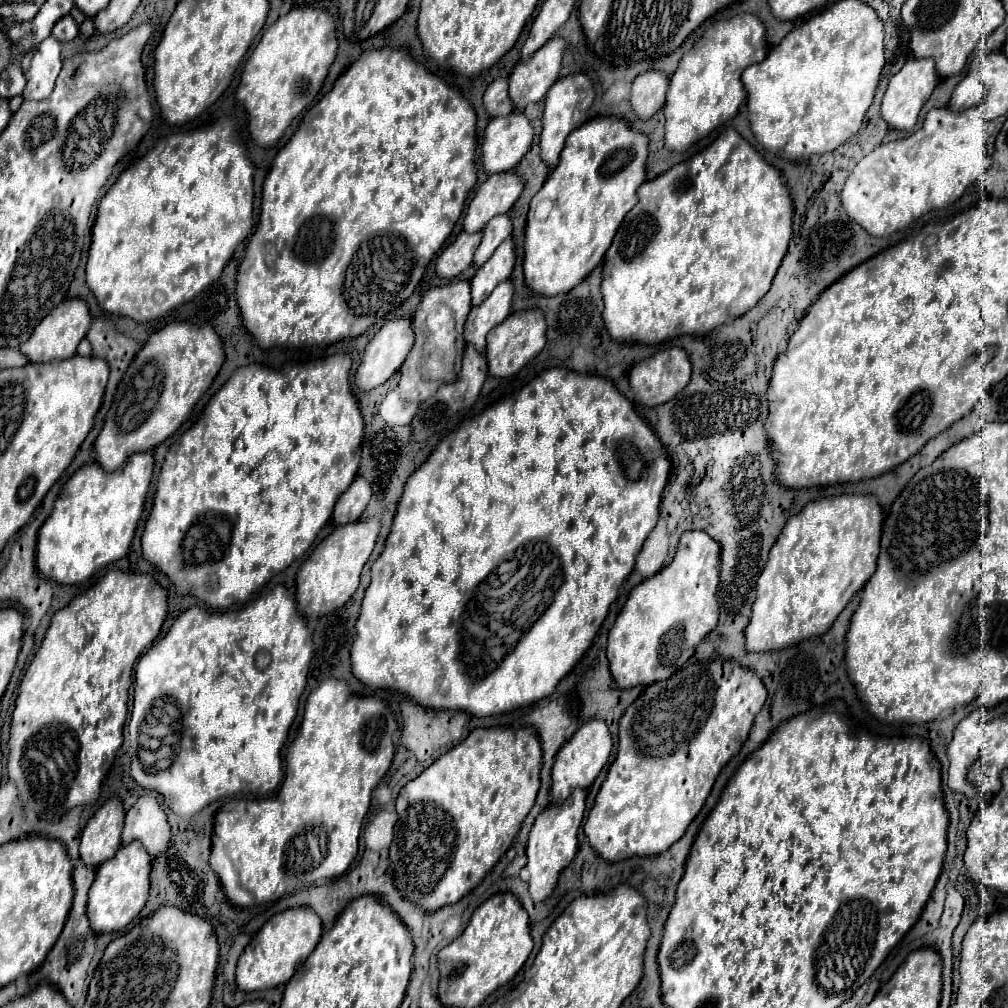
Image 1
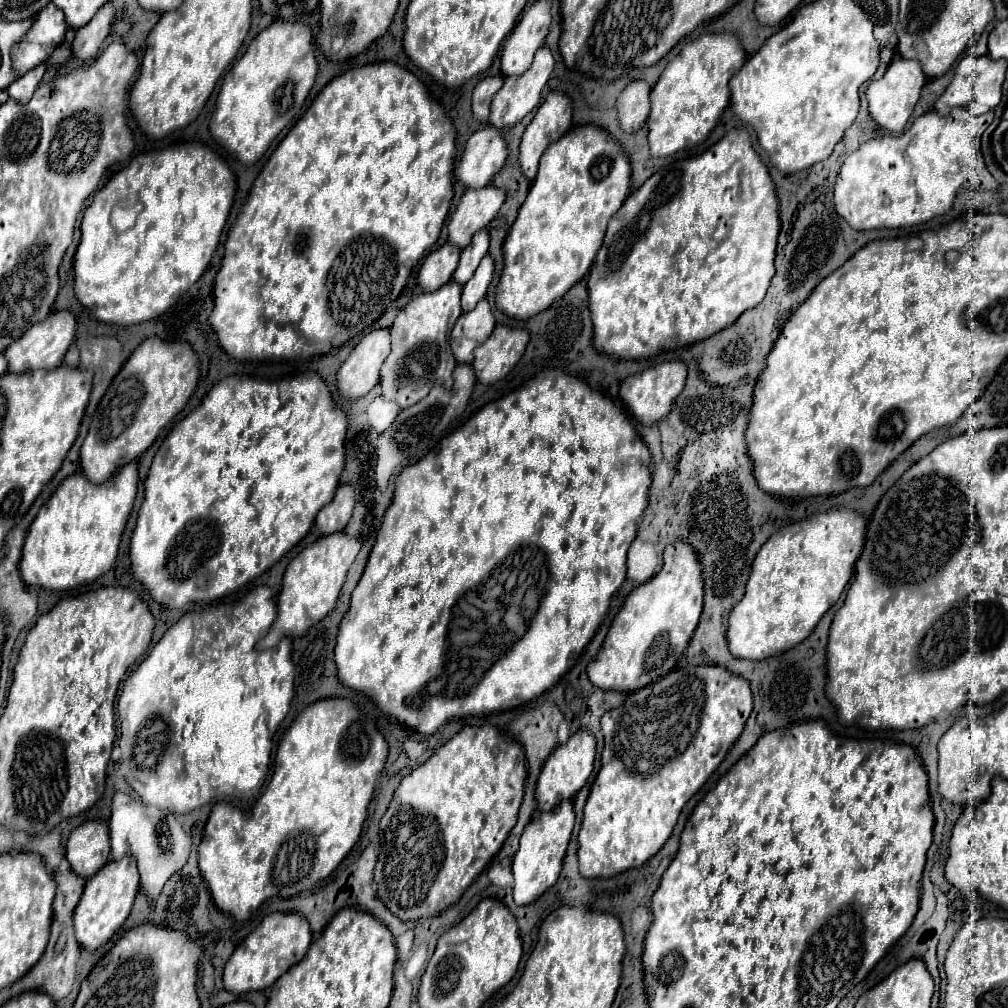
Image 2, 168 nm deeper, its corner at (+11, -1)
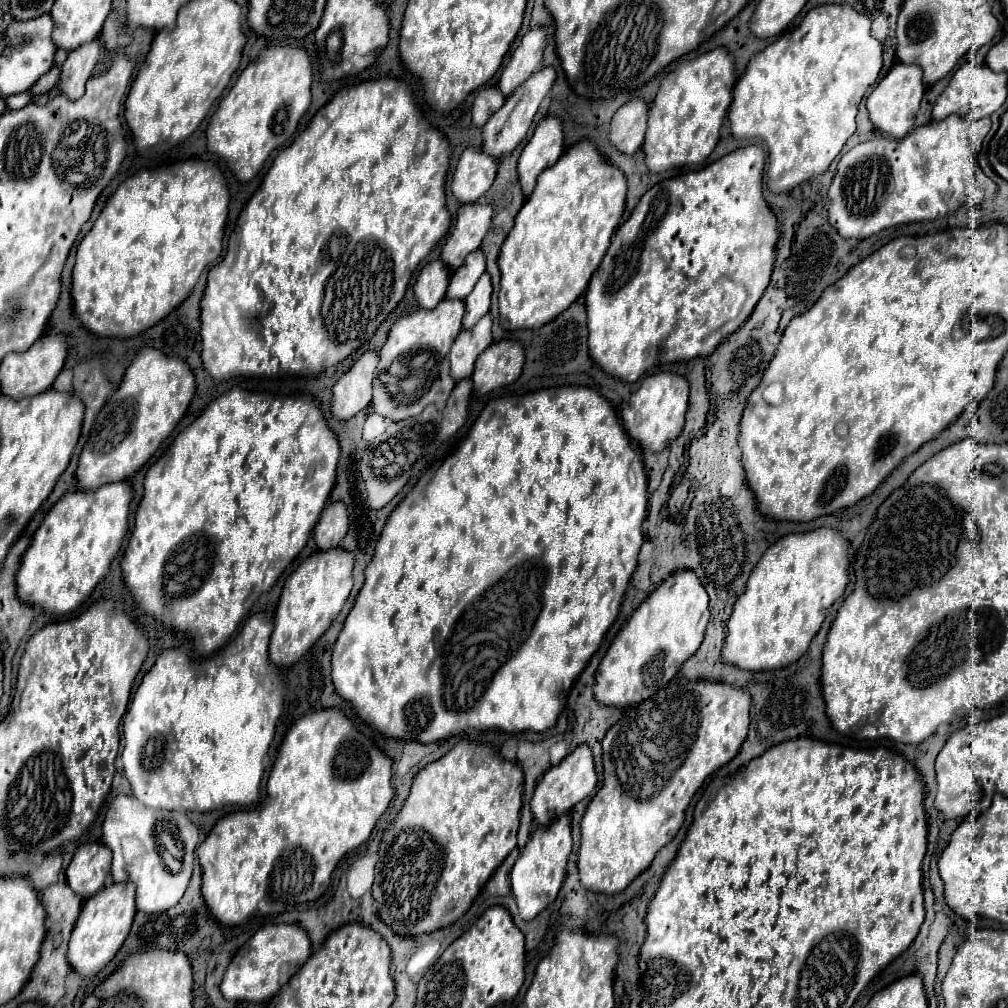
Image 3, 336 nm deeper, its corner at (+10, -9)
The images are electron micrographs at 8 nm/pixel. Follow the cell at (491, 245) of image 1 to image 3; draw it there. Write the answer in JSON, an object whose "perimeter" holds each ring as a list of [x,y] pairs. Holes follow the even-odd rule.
{"perimeter":[[[477,249],[473,253],[469,253],[465,263],[451,275],[447,297],[465,299],[473,291],[475,281],[483,275],[483,271],[485,271],[485,255],[481,253],[481,249]]]}

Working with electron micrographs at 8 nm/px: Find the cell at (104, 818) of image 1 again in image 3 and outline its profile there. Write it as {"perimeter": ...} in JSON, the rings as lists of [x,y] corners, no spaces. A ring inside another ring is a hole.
{"perimeter":[[[83,843],[73,853],[73,859],[65,871],[67,883],[77,895],[87,899],[109,883],[109,867],[111,849],[105,843]]]}

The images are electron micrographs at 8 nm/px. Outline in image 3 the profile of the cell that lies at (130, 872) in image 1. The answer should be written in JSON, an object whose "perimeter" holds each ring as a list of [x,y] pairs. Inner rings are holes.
{"perimeter":[[[125,881],[125,883],[111,883],[103,887],[99,893],[89,897],[81,909],[81,917],[77,919],[77,925],[71,933],[69,941],[69,963],[71,967],[81,973],[83,977],[93,977],[99,973],[119,951],[123,945],[131,923],[135,915],[135,885]]]}

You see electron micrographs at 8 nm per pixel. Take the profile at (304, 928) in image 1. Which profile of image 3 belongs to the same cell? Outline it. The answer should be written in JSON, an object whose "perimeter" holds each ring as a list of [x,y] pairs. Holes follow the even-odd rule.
{"perimeter":[[[287,923],[265,925],[231,959],[221,983],[221,993],[227,1001],[269,1001],[289,981],[289,977],[307,961],[309,955],[311,941],[303,927]]]}

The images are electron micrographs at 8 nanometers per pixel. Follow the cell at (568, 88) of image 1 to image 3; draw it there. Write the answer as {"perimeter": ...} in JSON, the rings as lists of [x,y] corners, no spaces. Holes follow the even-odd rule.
{"perimeter":[[[547,115],[535,127],[533,137],[519,157],[519,183],[529,197],[537,185],[537,177],[551,167],[563,153],[563,123],[555,115]]]}

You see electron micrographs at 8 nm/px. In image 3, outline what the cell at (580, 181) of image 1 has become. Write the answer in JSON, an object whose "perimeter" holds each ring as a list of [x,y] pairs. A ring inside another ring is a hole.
{"perimeter":[[[589,139],[575,143],[559,157],[553,167],[541,173],[535,191],[517,213],[515,225],[509,231],[499,253],[501,289],[497,297],[503,329],[537,329],[553,321],[553,317],[563,313],[585,291],[593,271],[599,267],[611,243],[611,235],[619,227],[625,211],[625,195],[627,181],[623,171],[619,171],[617,167],[609,167],[607,159]]]}

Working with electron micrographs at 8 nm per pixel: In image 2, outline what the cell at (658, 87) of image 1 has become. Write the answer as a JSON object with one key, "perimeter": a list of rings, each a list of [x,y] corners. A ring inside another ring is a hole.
{"perimeter":[[[632,81],[616,101],[618,123],[624,133],[636,133],[650,113],[650,85],[646,81]]]}

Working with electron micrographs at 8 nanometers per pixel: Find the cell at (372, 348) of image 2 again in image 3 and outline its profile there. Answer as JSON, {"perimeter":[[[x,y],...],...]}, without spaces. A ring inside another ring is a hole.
{"perimeter":[[[365,351],[353,367],[335,383],[331,411],[337,419],[351,419],[371,403],[371,381],[379,361],[379,351]]]}

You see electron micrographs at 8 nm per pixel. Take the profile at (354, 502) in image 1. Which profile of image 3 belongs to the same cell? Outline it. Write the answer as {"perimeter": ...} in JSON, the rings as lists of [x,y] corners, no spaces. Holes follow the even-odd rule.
{"perimeter":[[[343,501],[327,503],[321,513],[319,523],[315,525],[315,543],[319,549],[333,549],[345,537],[349,529],[349,513]]]}

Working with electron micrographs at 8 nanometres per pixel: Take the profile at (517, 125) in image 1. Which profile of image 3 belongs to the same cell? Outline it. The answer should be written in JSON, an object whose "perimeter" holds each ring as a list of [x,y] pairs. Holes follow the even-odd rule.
{"perimeter":[[[469,147],[459,157],[451,181],[451,193],[459,203],[473,203],[487,193],[487,189],[495,179],[495,171],[497,171],[495,157],[489,157],[487,153]]]}

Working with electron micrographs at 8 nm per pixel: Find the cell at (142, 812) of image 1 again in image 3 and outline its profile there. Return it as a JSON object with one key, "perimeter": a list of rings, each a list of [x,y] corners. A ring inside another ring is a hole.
{"perimeter":[[[117,795],[105,815],[103,821],[103,843],[113,851],[113,863],[111,863],[111,875],[113,881],[133,881],[137,885],[137,909],[141,913],[161,913],[177,905],[181,895],[187,889],[187,883],[191,879],[191,865],[195,857],[195,847],[199,843],[197,827],[185,817],[185,813],[179,811],[153,811],[143,807],[133,795]],[[163,819],[171,819],[181,839],[185,841],[185,857],[183,857],[183,869],[179,873],[167,871],[165,865],[161,865],[157,843],[155,843],[155,825]]]}

